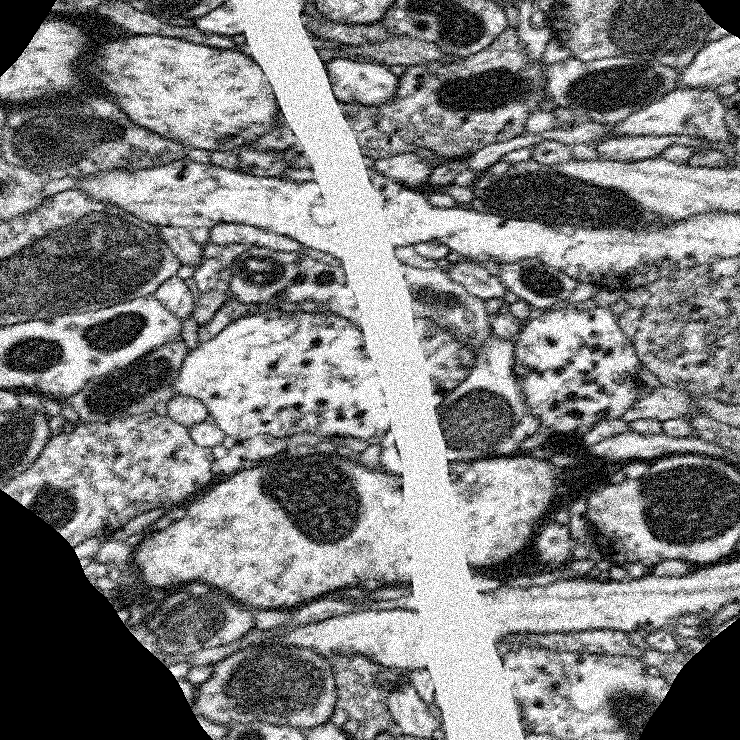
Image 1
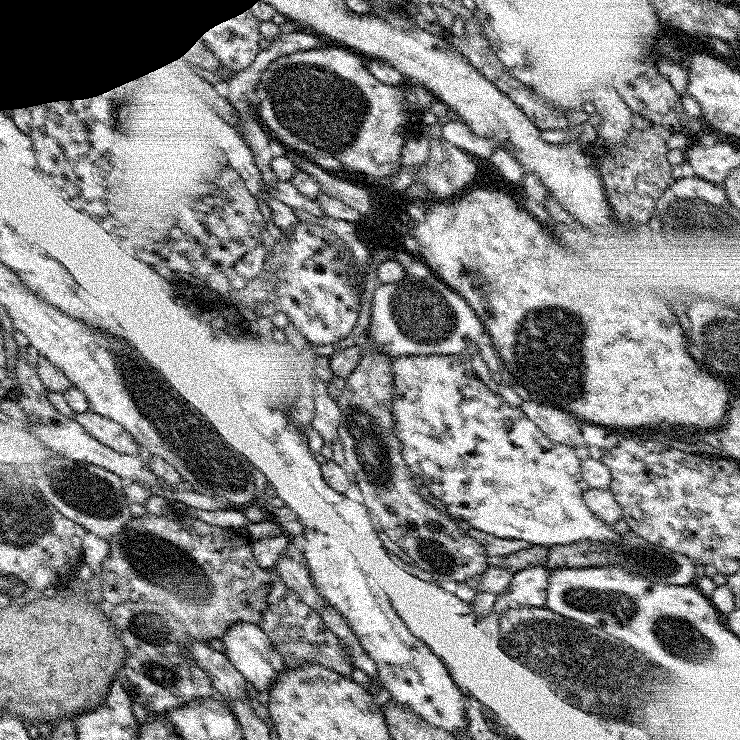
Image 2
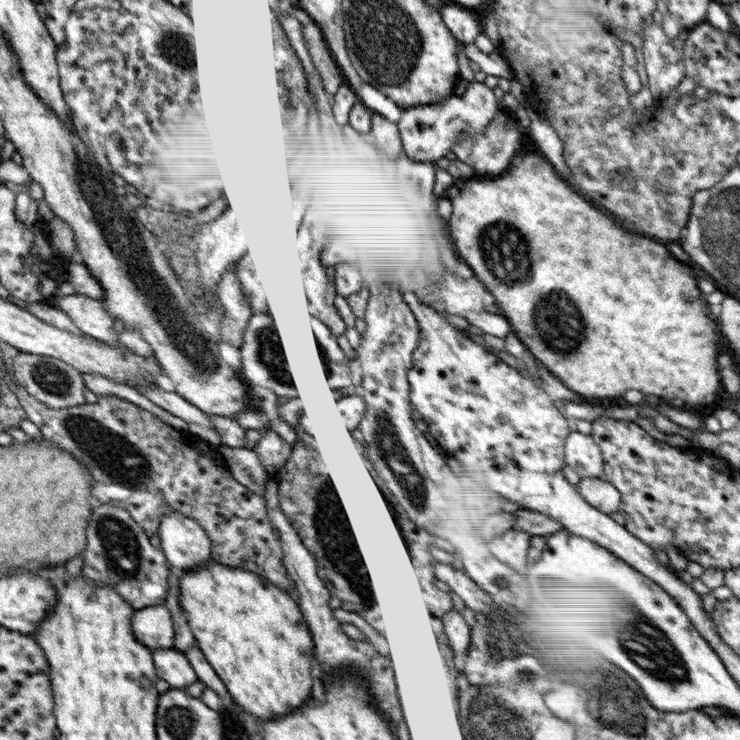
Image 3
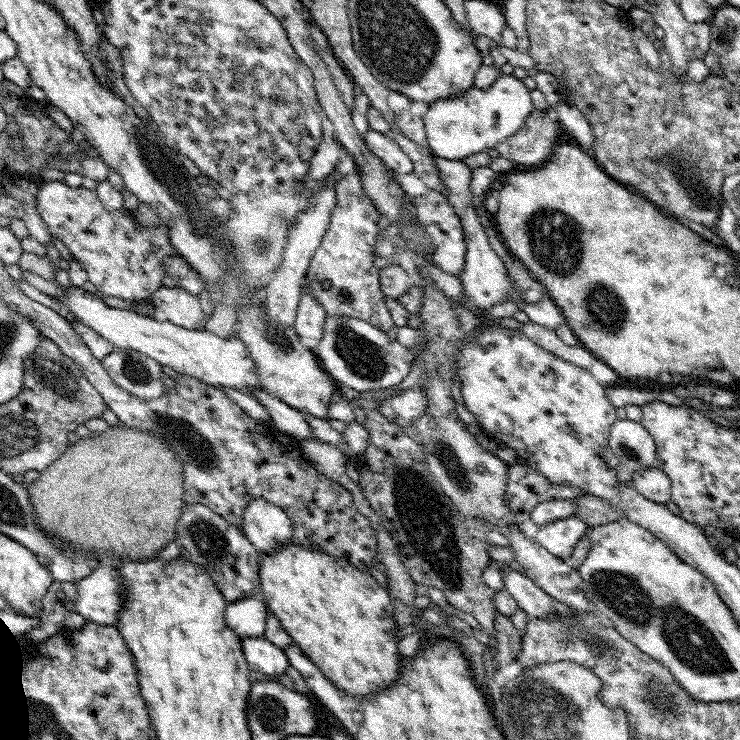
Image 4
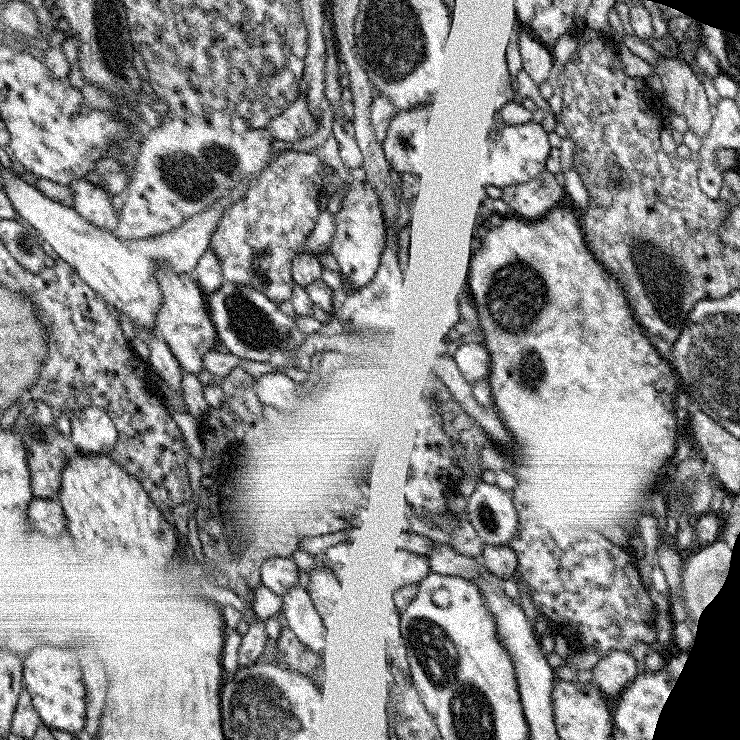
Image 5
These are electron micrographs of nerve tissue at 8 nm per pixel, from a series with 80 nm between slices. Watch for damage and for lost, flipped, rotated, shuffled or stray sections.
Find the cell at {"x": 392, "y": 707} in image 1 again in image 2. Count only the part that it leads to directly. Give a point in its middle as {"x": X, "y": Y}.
{"x": 616, "y": 116}

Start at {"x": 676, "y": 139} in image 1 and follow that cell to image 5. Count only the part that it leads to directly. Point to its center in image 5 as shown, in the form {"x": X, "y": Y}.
{"x": 92, "y": 203}

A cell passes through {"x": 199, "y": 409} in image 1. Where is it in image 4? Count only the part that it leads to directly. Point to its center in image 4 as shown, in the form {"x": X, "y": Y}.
{"x": 653, "y": 483}

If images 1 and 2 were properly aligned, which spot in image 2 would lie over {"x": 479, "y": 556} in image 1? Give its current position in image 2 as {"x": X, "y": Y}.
{"x": 516, "y": 213}

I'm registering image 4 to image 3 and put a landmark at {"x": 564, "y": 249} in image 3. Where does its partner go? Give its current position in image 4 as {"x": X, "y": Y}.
{"x": 606, "y": 237}

